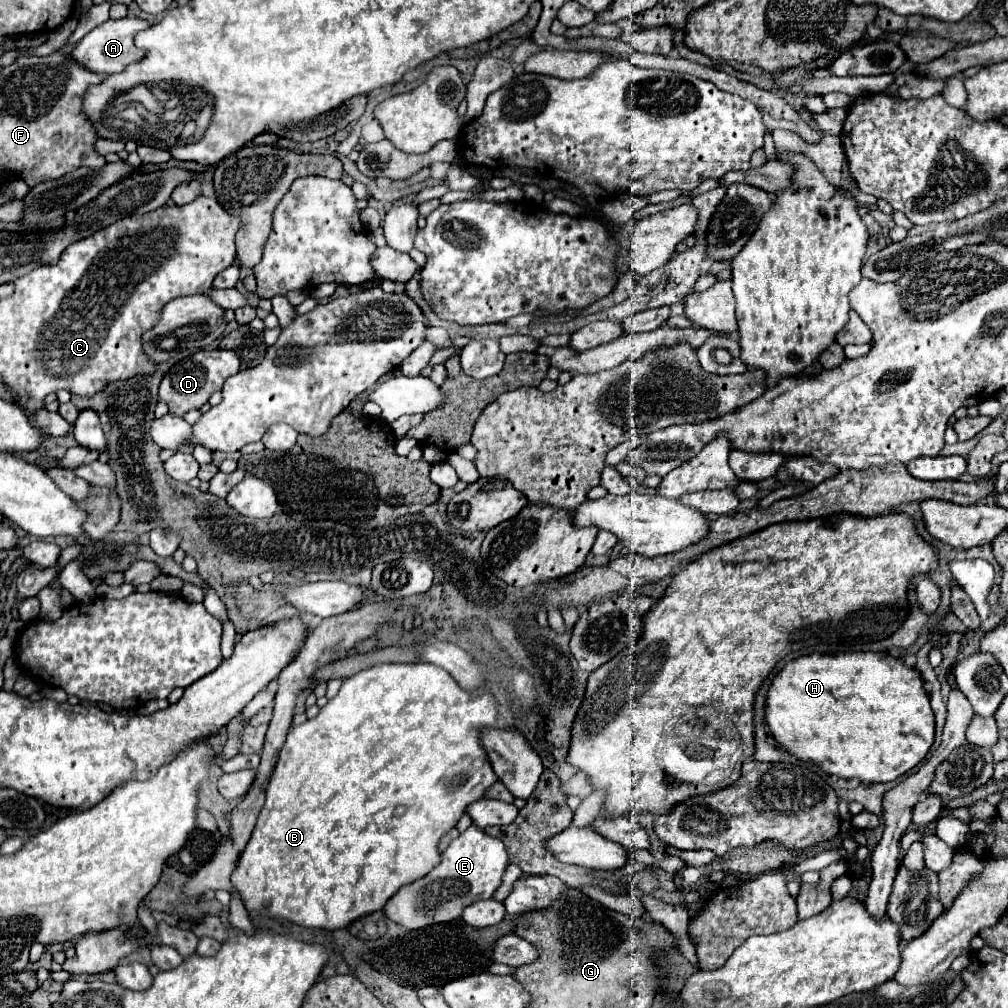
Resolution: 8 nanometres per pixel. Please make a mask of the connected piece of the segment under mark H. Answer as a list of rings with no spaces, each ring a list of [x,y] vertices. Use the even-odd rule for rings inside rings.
[[[842,653],[842,655],[806,655],[790,661],[772,681],[768,693],[766,693],[766,725],[776,739],[778,747],[788,751],[800,761],[812,761],[828,775],[836,775],[842,779],[858,779],[862,783],[888,783],[898,779],[900,775],[908,773],[912,767],[916,767],[928,753],[928,749],[934,743],[934,719],[932,709],[928,703],[928,695],[924,691],[924,681],[920,679],[920,673],[912,667],[906,667],[898,657],[892,657],[890,653]]]

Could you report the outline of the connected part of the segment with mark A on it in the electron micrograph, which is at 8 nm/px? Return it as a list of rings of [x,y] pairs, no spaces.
[[[124,17],[124,19],[108,19],[106,23],[98,25],[94,31],[90,31],[82,41],[78,41],[76,49],[72,51],[72,57],[76,61],[80,61],[80,65],[84,65],[86,69],[90,71],[96,71],[96,73],[120,73],[124,71],[130,63],[138,63],[144,59],[144,51],[138,49],[134,45],[134,35],[138,31],[144,31],[148,29],[152,23],[150,21],[144,21],[144,19],[130,19],[130,17]]]

